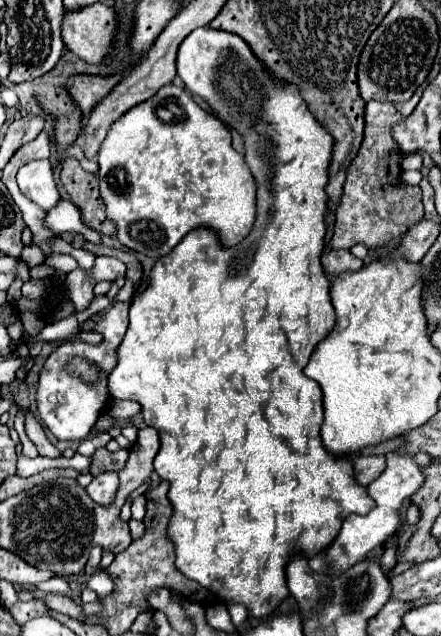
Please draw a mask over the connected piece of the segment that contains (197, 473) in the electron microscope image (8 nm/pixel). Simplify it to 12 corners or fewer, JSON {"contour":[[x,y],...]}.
{"contour":[[236,34],[186,90],[250,234],[194,228],[108,374],[160,432],[176,566],[248,614],[368,512],[304,376],[334,138]]}

